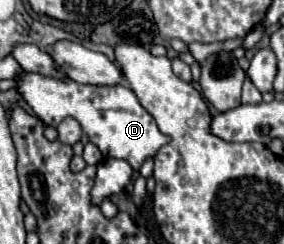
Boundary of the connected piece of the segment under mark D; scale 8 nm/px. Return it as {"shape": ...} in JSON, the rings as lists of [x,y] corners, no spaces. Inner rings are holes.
{"shape":[[[27,73],[23,79],[17,79],[17,83],[21,97],[45,125],[57,127],[65,117],[75,117],[81,123],[83,131],[89,135],[91,143],[99,147],[103,157],[125,159],[135,171],[139,171],[147,159],[155,157],[157,151],[169,143],[169,137],[159,131],[155,119],[141,107],[139,99],[129,87],[81,85],[71,79],[61,81],[37,73]]]}

